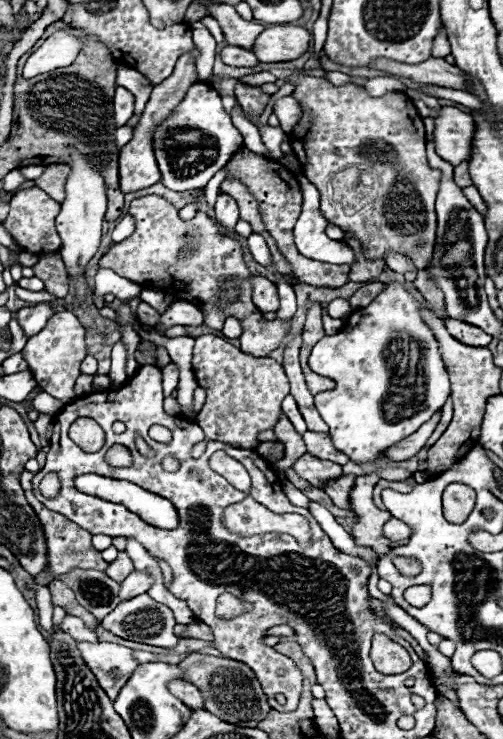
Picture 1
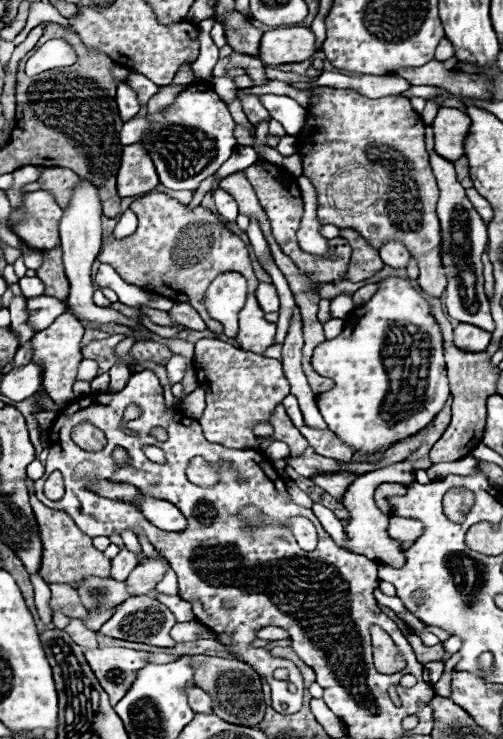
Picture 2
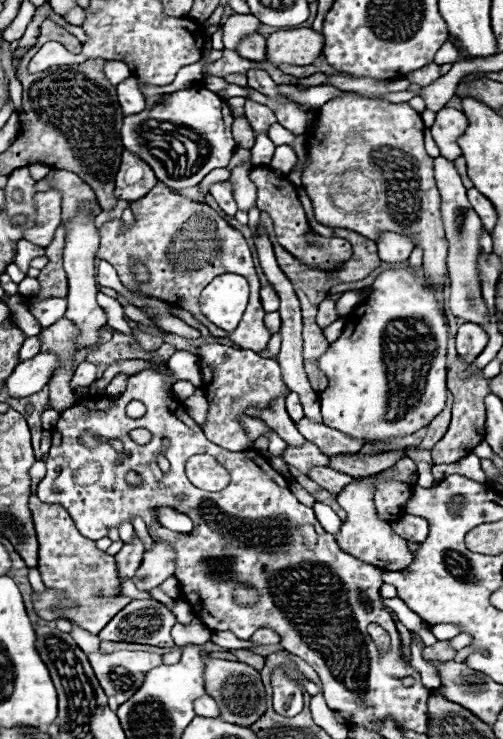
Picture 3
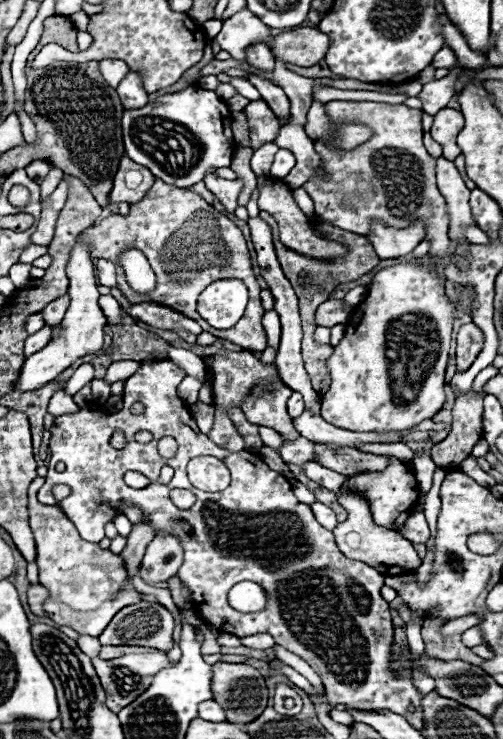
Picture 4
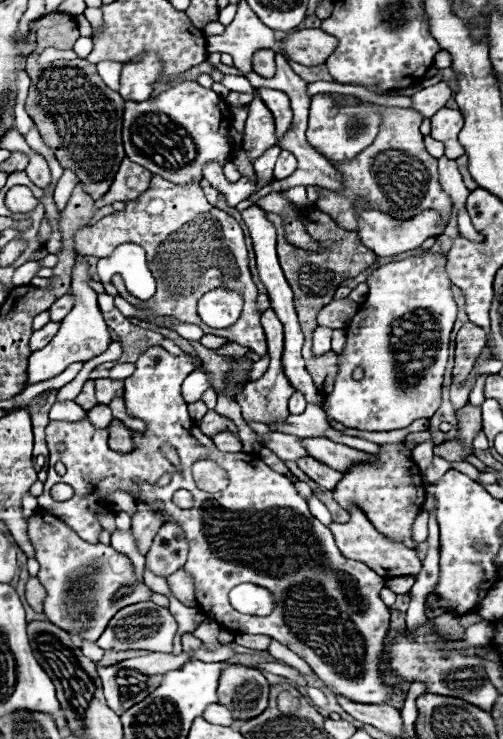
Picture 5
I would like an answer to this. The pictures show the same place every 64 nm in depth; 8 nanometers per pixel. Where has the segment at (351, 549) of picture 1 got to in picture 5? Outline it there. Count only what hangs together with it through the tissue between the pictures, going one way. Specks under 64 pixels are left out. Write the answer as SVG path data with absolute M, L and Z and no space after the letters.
M310 496L306 502L308 502L308 506L310 506L310 512L312 512L320 522L324 522L326 526L332 522L332 516L330 516L328 508L326 508L316 496Z

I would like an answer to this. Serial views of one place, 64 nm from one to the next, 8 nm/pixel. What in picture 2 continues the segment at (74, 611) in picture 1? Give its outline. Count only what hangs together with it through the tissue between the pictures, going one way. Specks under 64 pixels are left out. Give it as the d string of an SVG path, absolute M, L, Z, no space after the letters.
M50 584L50 592L52 592L52 598L48 604L52 608L52 614L62 612L68 618L86 618L88 616L88 610L80 604L80 598L74 588L64 586L64 584Z

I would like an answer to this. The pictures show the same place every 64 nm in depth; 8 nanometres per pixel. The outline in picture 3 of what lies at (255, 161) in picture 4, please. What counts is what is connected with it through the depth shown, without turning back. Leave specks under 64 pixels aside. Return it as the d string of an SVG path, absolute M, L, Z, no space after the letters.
M258 136L254 148L250 150L252 152L252 164L254 164L254 168L266 168L270 164L270 160L272 160L274 148L276 146L268 140L268 136Z

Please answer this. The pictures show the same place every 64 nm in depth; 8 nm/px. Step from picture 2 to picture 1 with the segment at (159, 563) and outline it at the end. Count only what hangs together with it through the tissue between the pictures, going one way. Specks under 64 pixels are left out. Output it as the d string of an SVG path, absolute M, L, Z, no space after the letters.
M134 570L132 574L128 574L128 578L122 582L122 588L120 588L120 598L122 600L128 600L128 598L134 598L134 596L140 596L144 592L150 590L152 586L152 576L148 572L138 572Z

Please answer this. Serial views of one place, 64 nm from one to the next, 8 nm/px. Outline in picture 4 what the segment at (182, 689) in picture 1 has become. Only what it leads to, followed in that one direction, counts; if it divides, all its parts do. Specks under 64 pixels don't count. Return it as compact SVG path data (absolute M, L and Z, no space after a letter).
M208 700L208 702L202 702L200 708L198 708L198 716L208 720L208 722L226 722L226 714L224 714L224 708L218 706L214 700Z

